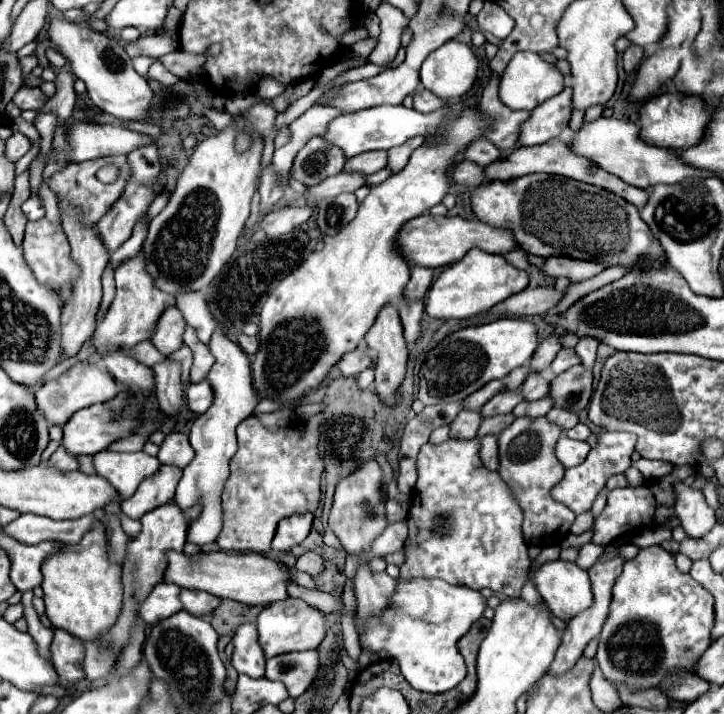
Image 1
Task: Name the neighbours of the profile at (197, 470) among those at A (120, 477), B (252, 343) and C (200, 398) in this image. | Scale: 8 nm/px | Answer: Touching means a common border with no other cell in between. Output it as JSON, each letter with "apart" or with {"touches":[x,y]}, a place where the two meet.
{"A":"apart","B":{"touches":[242,349]},"C":{"touches":[211,398]}}

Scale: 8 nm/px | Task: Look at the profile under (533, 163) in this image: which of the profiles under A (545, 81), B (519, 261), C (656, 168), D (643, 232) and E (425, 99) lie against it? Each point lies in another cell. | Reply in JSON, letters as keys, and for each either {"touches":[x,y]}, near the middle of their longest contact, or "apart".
{"A":"apart","B":"apart","C":{"touches":[603,168]},"D":{"touches":[574,180]},"E":"apart"}

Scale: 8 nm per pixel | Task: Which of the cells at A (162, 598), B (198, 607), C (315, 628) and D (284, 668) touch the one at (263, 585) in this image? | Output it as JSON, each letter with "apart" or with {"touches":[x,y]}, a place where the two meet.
{"A":{"touches":[173,583]},"B":{"touches":[202,590]},"C":{"touches":[275,601]},"D":"apart"}

